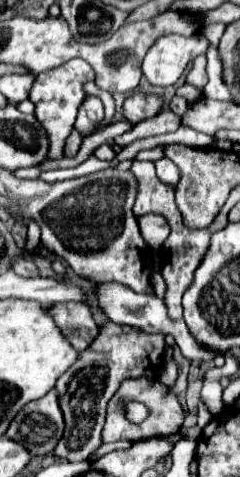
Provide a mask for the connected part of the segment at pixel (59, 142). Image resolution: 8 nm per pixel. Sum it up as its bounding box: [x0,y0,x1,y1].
[30,60,94,158]

